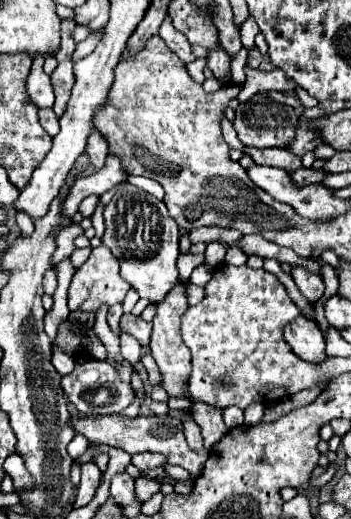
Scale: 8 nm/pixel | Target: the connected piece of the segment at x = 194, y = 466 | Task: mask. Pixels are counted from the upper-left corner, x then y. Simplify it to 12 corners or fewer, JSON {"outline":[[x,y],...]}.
{"outline":[[70,417],[74,435],[126,453],[162,453],[199,475],[190,449],[174,417]]}

